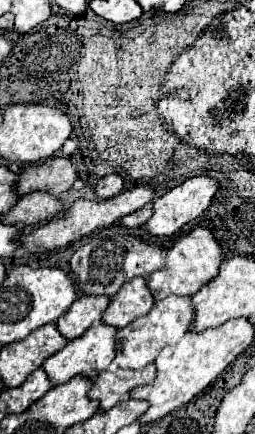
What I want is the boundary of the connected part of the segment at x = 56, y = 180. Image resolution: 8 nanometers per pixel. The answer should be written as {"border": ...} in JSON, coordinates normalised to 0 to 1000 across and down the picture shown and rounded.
{"border":[[[204,359],[157,378],[102,382],[94,392],[78,392],[63,419],[63,447],[86,452],[133,438],[165,438],[204,452],[227,452],[267,442],[298,410],[306,410],[298,387],[267,364]]]}

